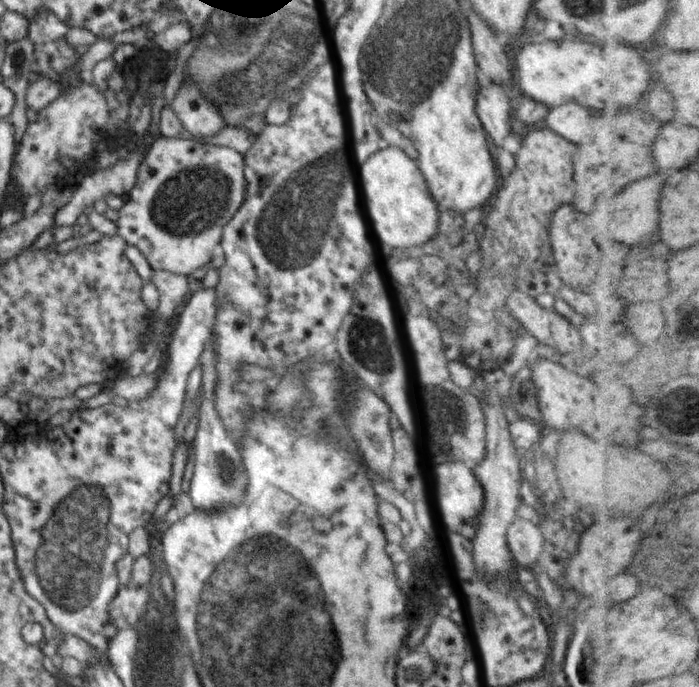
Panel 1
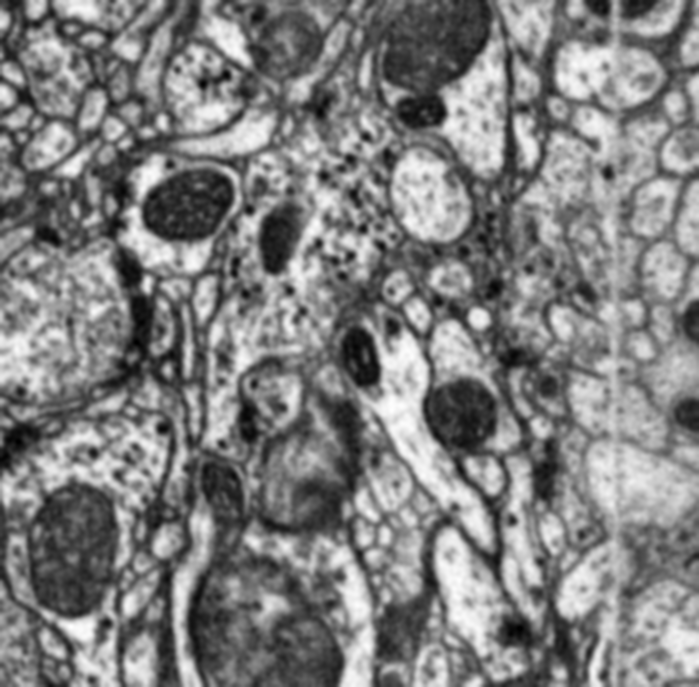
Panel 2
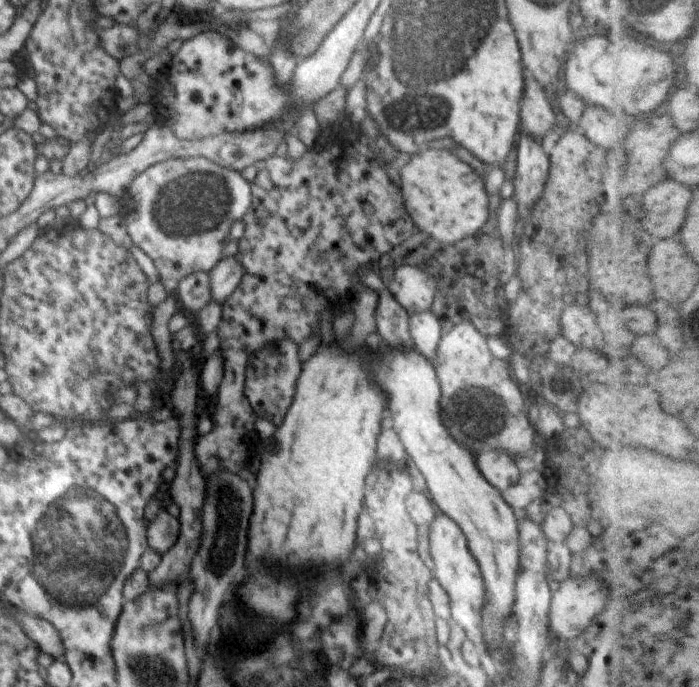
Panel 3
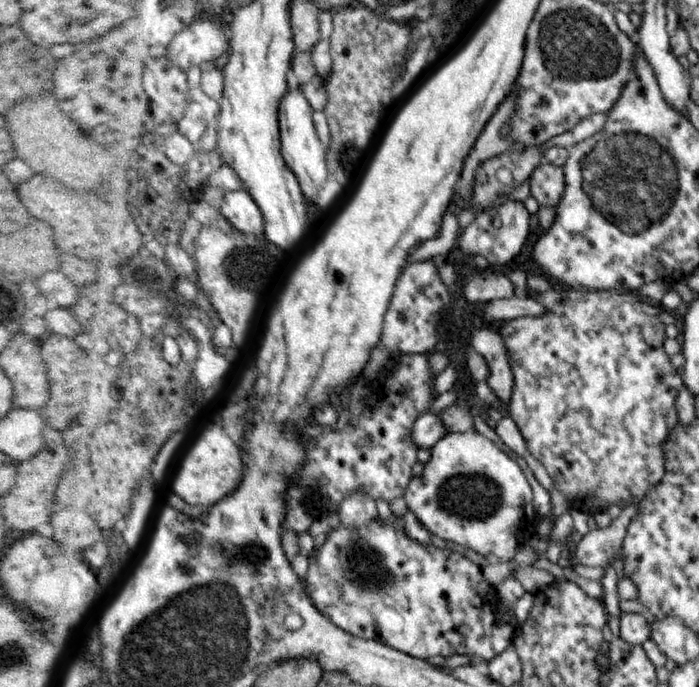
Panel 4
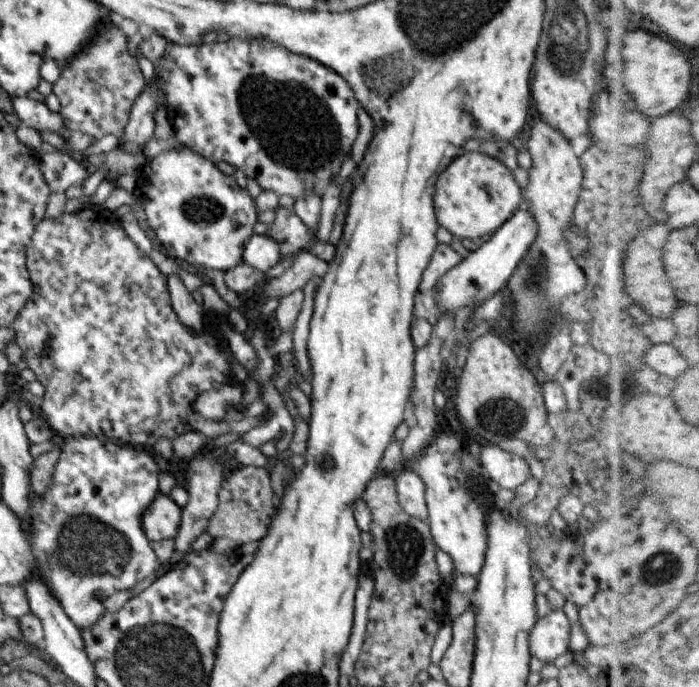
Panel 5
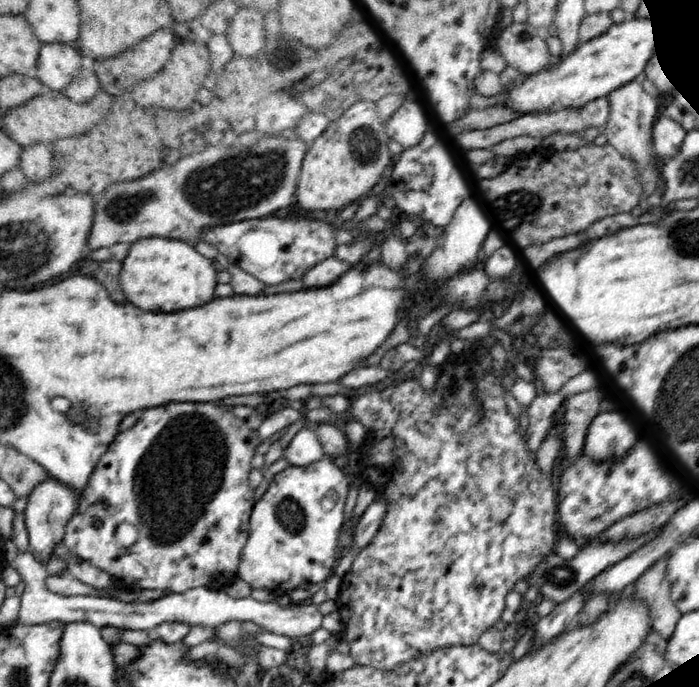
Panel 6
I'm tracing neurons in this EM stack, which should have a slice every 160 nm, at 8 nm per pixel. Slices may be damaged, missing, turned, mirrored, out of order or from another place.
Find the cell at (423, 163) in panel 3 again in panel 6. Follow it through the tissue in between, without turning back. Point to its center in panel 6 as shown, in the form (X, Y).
(163, 274)

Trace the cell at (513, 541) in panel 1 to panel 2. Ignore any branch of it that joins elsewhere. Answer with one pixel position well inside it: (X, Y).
(552, 529)

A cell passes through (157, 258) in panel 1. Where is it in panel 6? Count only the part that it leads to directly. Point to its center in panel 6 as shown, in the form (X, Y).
(294, 527)

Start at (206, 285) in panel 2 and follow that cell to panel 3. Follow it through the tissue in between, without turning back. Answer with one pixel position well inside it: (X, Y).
(224, 277)

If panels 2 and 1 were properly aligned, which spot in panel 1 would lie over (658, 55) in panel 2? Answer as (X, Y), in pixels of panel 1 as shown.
(653, 56)

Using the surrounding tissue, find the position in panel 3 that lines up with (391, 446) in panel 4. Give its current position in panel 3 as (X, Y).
(276, 242)

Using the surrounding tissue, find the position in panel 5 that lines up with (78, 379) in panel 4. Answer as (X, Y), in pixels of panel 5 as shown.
(629, 272)

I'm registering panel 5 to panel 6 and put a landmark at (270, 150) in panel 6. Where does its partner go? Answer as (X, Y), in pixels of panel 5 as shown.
(556, 338)

